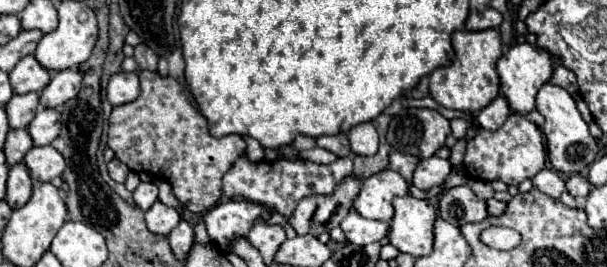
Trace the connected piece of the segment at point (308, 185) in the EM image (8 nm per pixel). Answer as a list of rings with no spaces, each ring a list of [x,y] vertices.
[[[242,154],[234,166],[226,172],[222,180],[222,192],[228,198],[248,198],[252,202],[260,202],[268,206],[270,210],[276,210],[284,214],[286,218],[296,208],[298,200],[310,196],[310,194],[330,194],[334,186],[352,172],[352,158],[344,156],[338,158],[332,164],[320,166],[314,162],[288,162],[288,160],[276,160],[276,162],[250,162],[246,154]]]

